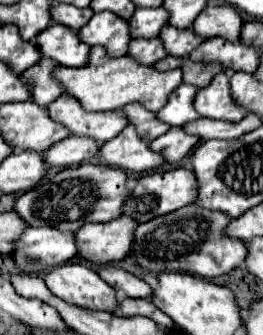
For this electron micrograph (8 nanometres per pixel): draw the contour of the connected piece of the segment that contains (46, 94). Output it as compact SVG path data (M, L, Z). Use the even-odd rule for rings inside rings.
M42 57L36 65L32 65L20 75L24 85L28 85L28 91L32 93L32 101L36 101L40 107L50 105L52 99L62 95L62 87L52 79L54 67L58 67L58 63L52 63L52 59Z

